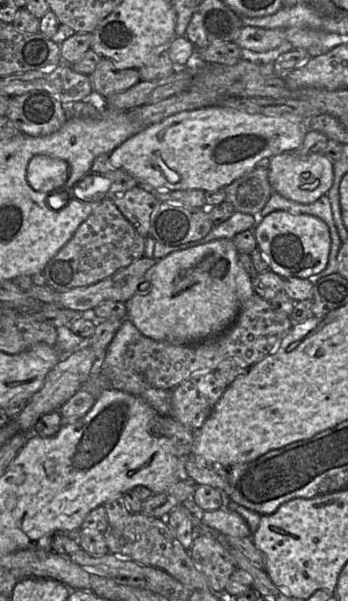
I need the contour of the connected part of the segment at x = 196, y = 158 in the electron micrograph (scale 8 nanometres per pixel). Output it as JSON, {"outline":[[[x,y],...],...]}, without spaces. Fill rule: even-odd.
{"outline":[[[223,106],[185,110],[145,126],[109,154],[109,163],[113,169],[126,171],[143,187],[213,192],[224,189],[258,163],[298,149],[310,131],[308,119],[290,113],[267,116]]]}

